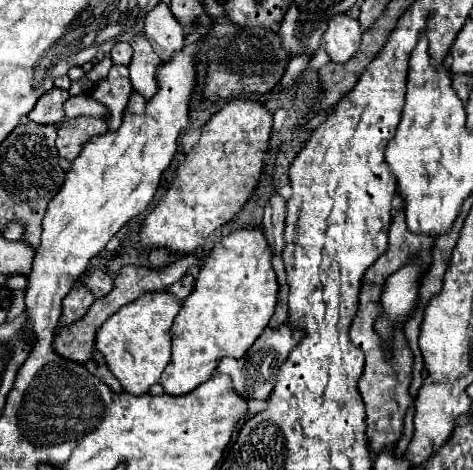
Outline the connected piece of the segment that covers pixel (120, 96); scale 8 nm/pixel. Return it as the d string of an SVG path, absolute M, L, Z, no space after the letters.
M112 65L108 77L98 81L90 91L90 97L104 103L110 113L106 117L108 129L118 129L122 125L122 113L126 109L130 93L132 85L128 77L128 65Z

